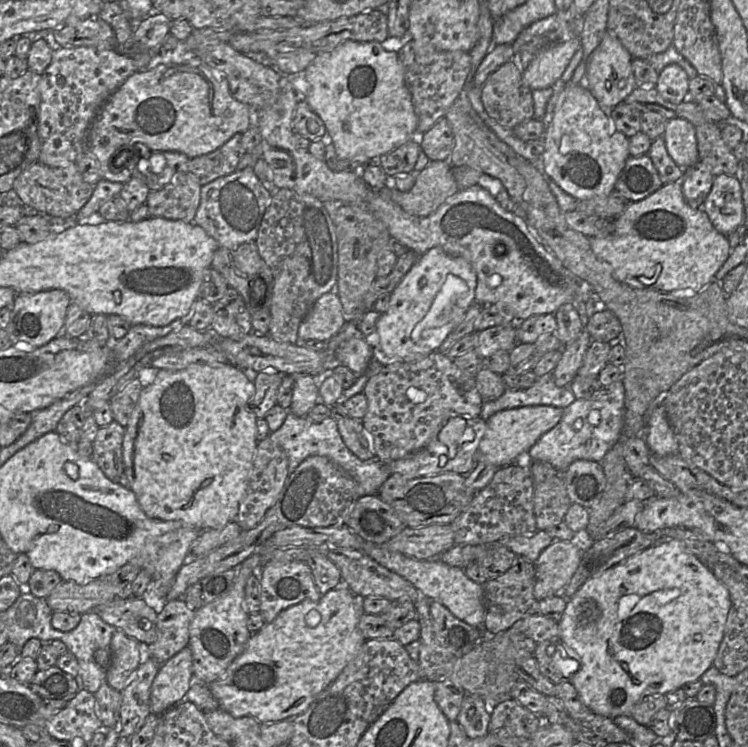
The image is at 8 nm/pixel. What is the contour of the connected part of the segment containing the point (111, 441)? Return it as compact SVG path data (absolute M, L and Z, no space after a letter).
M116 421L101 427L93 441L93 460L114 483L129 487L123 461L123 440L126 429Z

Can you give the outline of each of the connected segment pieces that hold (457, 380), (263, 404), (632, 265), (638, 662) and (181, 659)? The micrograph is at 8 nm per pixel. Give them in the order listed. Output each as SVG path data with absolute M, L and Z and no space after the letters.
M438 351L413 362L388 361L379 373L368 379L363 393L367 398L368 407L362 423L373 439L375 456L384 465L424 447L435 429L439 425L444 425L449 418L480 417L483 405L476 387L476 378L468 376L459 369L447 353Z
M260 372L256 375L256 391L249 407L257 419L265 418L267 412L277 404L277 391L284 376L279 372Z
M668 183L641 201L630 202L618 217L611 220L598 220L600 234L589 238L593 253L605 262L613 277L631 288L672 292L678 297L687 297L683 292L700 292L715 279L715 274L731 253L726 236L719 233L700 208L691 207L685 200L681 183Z
M667 540L626 558L619 564L607 569L599 576L586 581L575 594L567 599L559 625L559 639L565 645L569 657L579 662L579 669L570 679L579 694L581 702L593 713L614 719L617 716L630 716L633 707L649 695L665 695L682 688L690 682L697 681L708 670L717 654L724 635L724 629L732 601L727 588L714 576L710 568L702 563L679 540Z
M186 646L164 664L161 664L151 686L151 712L161 715L184 700L194 681L193 655L191 648Z

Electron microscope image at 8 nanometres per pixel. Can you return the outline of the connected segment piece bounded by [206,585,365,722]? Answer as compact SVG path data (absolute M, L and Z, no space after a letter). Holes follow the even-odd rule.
M338 585L335 589L322 595L318 601L305 599L301 603L281 611L272 622L265 623L259 631L252 633L243 652L230 663L225 673L219 679L206 685L209 686L212 696L219 704L219 708L232 715L234 718L251 716L260 722L277 722L286 718L294 718L302 714L315 698L339 676L346 665L358 654L365 642L365 638L362 636L358 627L359 620L364 613L363 598L353 593L349 588L341 588L338 587ZM313 609L321 614L321 622L316 627L310 627L306 622L306 615Z

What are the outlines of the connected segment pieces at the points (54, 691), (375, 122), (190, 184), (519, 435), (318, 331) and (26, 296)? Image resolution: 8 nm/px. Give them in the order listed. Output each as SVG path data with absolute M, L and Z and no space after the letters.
M56 665L45 670L38 670L29 685L33 692L42 698L67 701L70 701L79 690L75 677Z
M346 40L331 52L317 54L305 70L310 91L305 100L324 122L327 133L339 159L366 156L371 162L405 144L418 135L411 93L405 81L405 72L395 51L385 50L380 42Z
M190 173L176 177L157 191L150 191L146 204L151 216L194 222L202 185Z
M544 405L496 412L486 420L486 431L478 447L477 461L488 462L498 468L515 463L544 433L559 423L562 414L563 409Z
M335 291L322 295L313 305L298 329L296 344L308 340L328 341L347 321L341 301Z
M62 289L17 293L11 306L10 321L5 328L12 346L29 352L46 345L60 334L65 334L64 324L71 302L69 294Z

